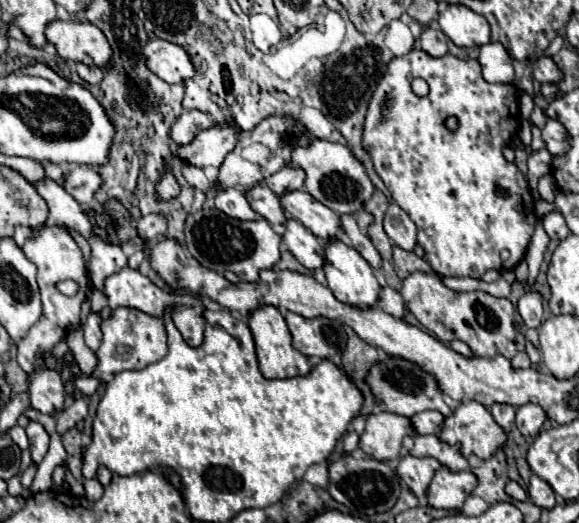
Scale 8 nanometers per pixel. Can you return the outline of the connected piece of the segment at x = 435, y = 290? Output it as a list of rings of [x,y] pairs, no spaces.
[[[412,273],[406,277],[402,281],[400,295],[410,313],[424,325],[424,329],[444,343],[460,339],[472,349],[476,357],[488,359],[494,359],[496,355],[512,359],[518,351],[524,351],[524,337],[512,329],[516,309],[508,299],[498,299],[484,291],[460,293],[448,289],[438,275],[428,273]]]

